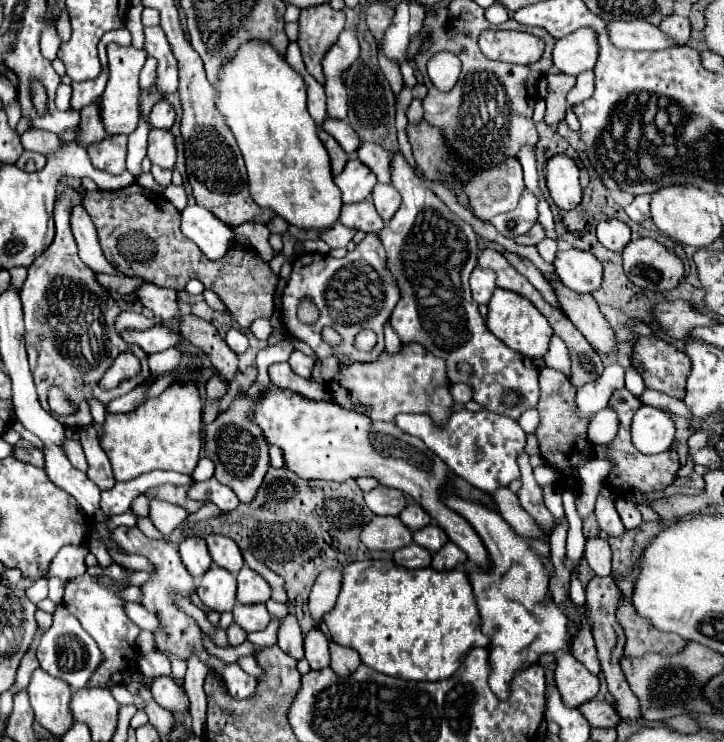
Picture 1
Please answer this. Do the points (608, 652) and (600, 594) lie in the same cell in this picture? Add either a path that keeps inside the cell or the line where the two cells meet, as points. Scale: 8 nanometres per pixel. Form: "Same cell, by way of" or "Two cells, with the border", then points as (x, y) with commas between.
Same cell, by way of (605, 650), (596, 601)

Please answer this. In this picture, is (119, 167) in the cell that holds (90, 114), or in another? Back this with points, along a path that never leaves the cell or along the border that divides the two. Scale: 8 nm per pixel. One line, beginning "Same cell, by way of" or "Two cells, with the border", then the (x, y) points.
Two cells, with the border (86, 148), (91, 143), (102, 141), (103, 139), (106, 139), (110, 136)

